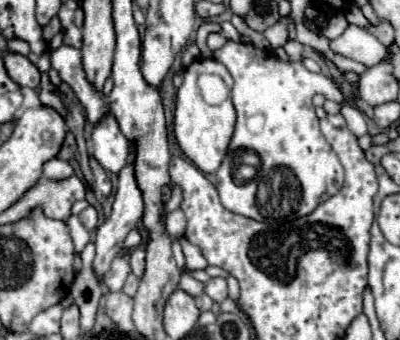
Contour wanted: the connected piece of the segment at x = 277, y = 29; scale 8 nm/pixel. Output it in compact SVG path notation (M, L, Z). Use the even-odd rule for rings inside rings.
M277 22L275 26L267 28L267 30L263 32L263 36L271 42L271 46L273 46L273 48L283 46L283 44L287 42L287 26L285 26L285 24L281 24L281 22Z

